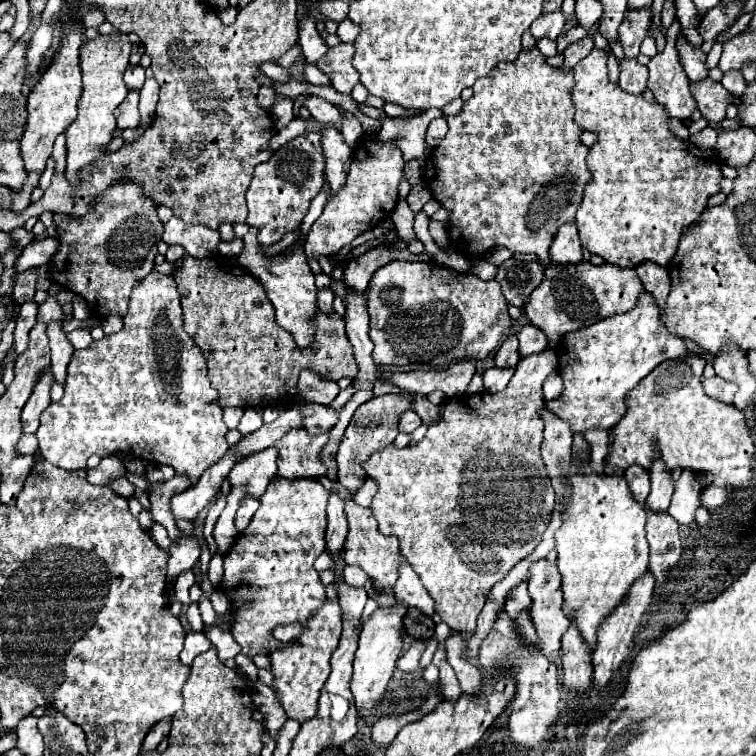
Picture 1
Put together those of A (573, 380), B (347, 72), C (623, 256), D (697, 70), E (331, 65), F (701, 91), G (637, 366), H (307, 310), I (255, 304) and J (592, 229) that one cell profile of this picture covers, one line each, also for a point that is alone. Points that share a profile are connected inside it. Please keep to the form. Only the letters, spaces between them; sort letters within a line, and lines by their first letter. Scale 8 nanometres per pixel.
A G
B E
C J
D
F
H
I

